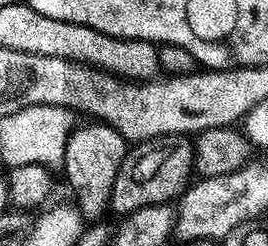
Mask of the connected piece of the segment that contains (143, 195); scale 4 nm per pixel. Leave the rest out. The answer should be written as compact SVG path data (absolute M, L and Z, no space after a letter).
M169 134L165 138L154 138L151 142L134 145L125 155L119 176L115 176L115 184L109 193L108 209L118 216L124 216L151 204L170 203L185 193L191 182L189 174L191 148L186 137Z

